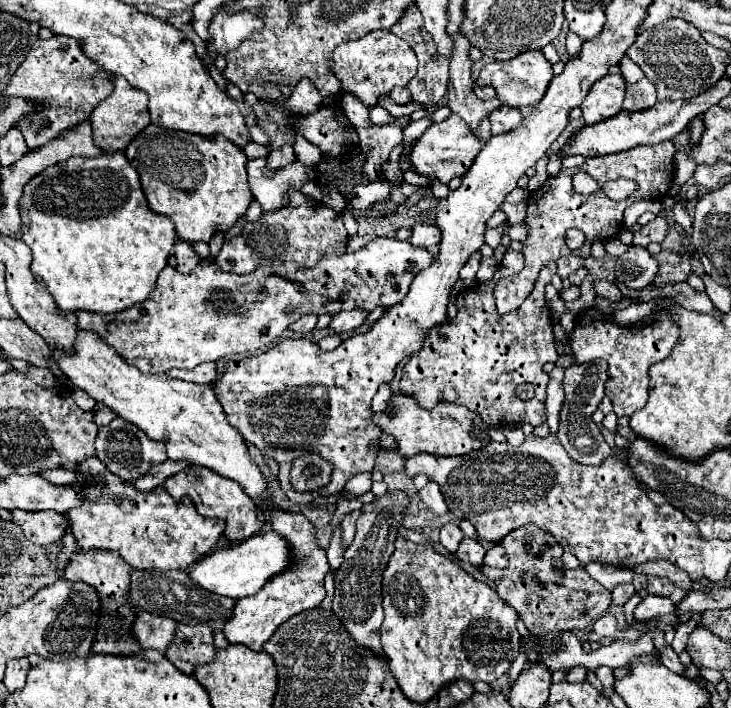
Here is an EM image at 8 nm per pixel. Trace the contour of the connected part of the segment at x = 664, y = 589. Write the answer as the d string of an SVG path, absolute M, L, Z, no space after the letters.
M651 576L649 578L649 588L647 588L649 594L655 594L655 596L665 596L665 598L671 598L675 604L679 604L683 598L685 598L685 590L677 588L675 584L671 584L669 580L665 578L657 578L657 576Z

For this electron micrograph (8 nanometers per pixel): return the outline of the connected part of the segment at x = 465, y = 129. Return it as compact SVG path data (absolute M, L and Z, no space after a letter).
M451 114L441 124L433 124L429 130L425 130L419 142L411 148L411 168L427 178L435 176L441 182L449 184L451 178L463 176L471 168L477 152L481 152L483 146L485 144L469 130L469 126L457 114Z

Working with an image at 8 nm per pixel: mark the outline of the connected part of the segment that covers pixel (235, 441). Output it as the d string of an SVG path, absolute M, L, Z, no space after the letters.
M81 332L81 340L77 340L77 344L81 344L77 356L57 356L53 350L53 360L75 386L85 390L93 400L113 408L117 416L139 426L153 440L165 442L169 460L189 460L191 464L205 466L241 484L255 502L267 500L267 482L249 458L241 434L227 422L227 416L209 384L183 382L167 374L143 374L125 364L125 360L121 360L113 348L105 346L103 340L97 340L93 332Z

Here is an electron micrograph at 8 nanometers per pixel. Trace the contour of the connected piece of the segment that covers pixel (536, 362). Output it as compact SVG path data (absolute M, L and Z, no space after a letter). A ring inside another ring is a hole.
M547 262L539 272L529 298L509 314L499 314L493 300L493 286L505 276L505 266L503 272L499 268L493 280L463 290L457 297L455 318L449 324L435 326L425 338L423 348L403 366L399 382L401 392L413 396L425 410L435 408L441 402L463 404L477 412L489 426L525 422L531 426L545 424L545 390L549 376L543 372L543 364L557 362L559 358L545 302L545 284L551 282L555 270L555 262ZM521 382L531 382L535 386L535 396L531 400L519 400L515 396L515 388Z

